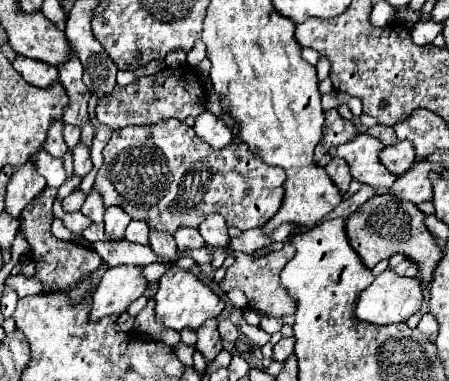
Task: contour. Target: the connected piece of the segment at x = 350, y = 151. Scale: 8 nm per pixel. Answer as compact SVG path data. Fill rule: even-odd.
M358 134L356 140L346 142L338 148L332 148L332 156L340 156L348 162L350 174L354 180L374 186L374 188L390 188L396 182L396 174L392 174L378 158L382 144L378 138L372 138L368 134Z

